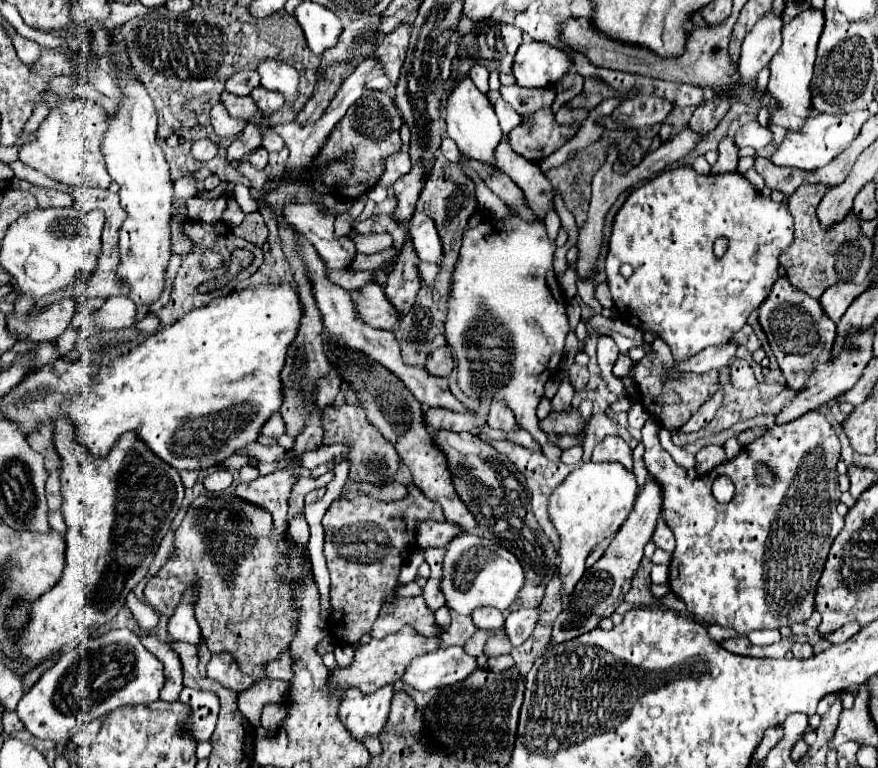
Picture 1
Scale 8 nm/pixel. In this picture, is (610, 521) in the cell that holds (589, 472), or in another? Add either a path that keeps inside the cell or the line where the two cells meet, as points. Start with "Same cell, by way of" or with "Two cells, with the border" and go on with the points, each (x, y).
Same cell, by way of (608, 508)

